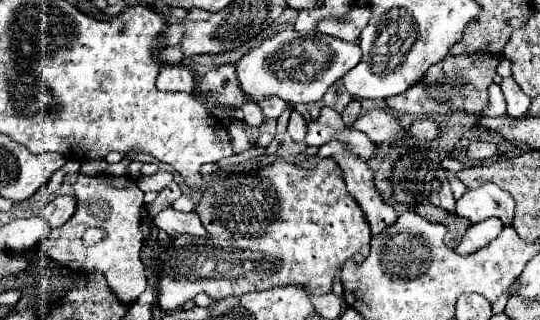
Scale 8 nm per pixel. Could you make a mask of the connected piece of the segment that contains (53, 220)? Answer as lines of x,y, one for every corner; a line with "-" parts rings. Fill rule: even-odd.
59,194
43,208
43,218
49,222
51,228
59,228
73,216
73,212
75,212
75,198

